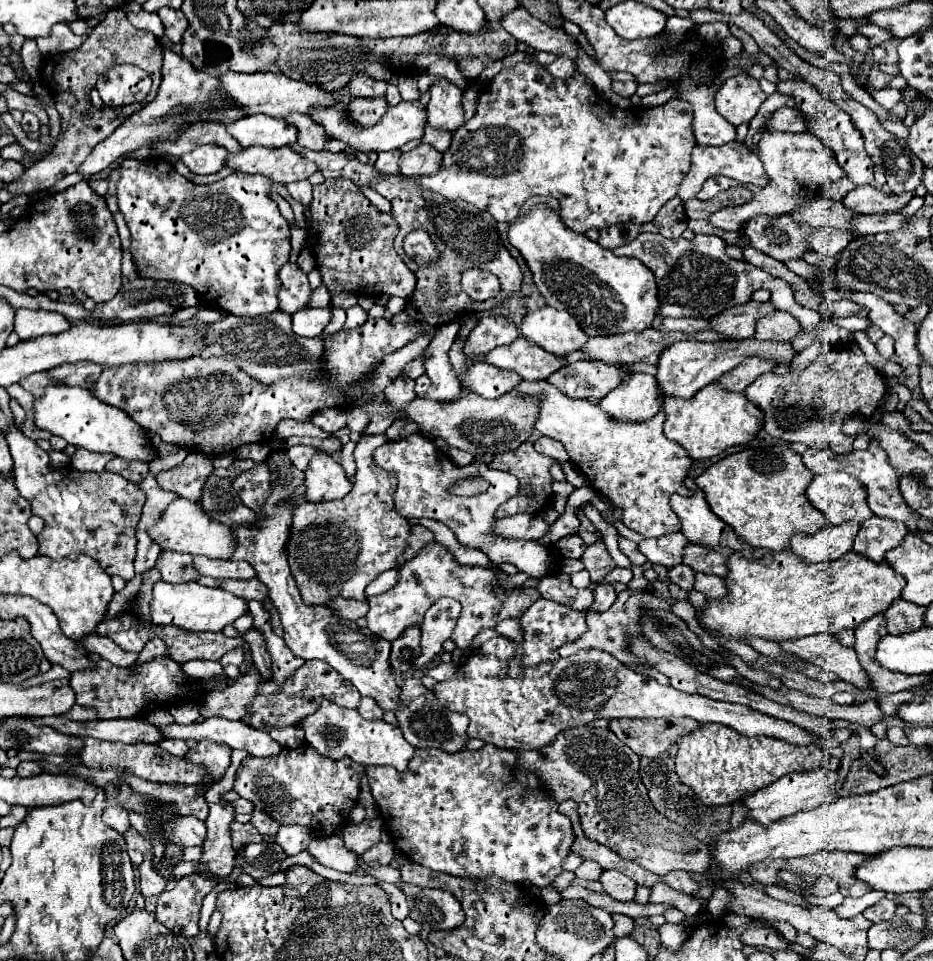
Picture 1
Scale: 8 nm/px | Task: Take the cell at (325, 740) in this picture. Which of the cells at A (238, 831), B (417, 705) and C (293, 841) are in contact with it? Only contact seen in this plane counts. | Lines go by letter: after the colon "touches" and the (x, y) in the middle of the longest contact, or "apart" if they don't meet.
A: apart
B: touches (405, 738)
C: apart

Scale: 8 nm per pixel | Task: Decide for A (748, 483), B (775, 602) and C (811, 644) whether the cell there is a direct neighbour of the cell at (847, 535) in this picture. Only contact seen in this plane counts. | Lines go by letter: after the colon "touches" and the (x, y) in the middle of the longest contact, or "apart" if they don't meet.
A: touches (805, 534)
B: touches (817, 562)
C: apart

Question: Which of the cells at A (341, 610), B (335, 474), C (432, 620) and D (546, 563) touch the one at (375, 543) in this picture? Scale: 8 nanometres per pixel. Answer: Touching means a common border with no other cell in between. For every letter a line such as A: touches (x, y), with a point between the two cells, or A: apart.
A: touches (345, 597)
B: touches (331, 500)
C: apart
D: touches (395, 479)

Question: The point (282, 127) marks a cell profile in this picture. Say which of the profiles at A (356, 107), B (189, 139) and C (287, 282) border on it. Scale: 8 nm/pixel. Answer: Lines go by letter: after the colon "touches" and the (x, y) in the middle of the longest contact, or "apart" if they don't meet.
A: apart
B: touches (233, 136)
C: apart

